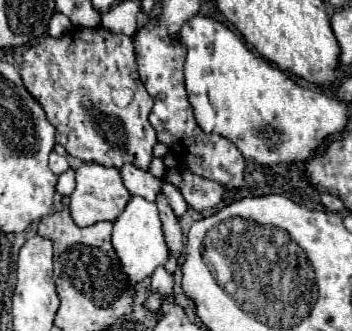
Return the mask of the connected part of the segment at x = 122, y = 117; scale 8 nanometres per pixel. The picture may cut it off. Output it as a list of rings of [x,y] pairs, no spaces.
[[[103,26],[71,30],[61,38],[47,36],[23,54],[21,78],[29,94],[41,104],[47,120],[55,126],[55,140],[69,156],[83,162],[121,168],[125,162],[149,170],[157,132],[149,126],[151,96],[137,74],[133,40]]]

